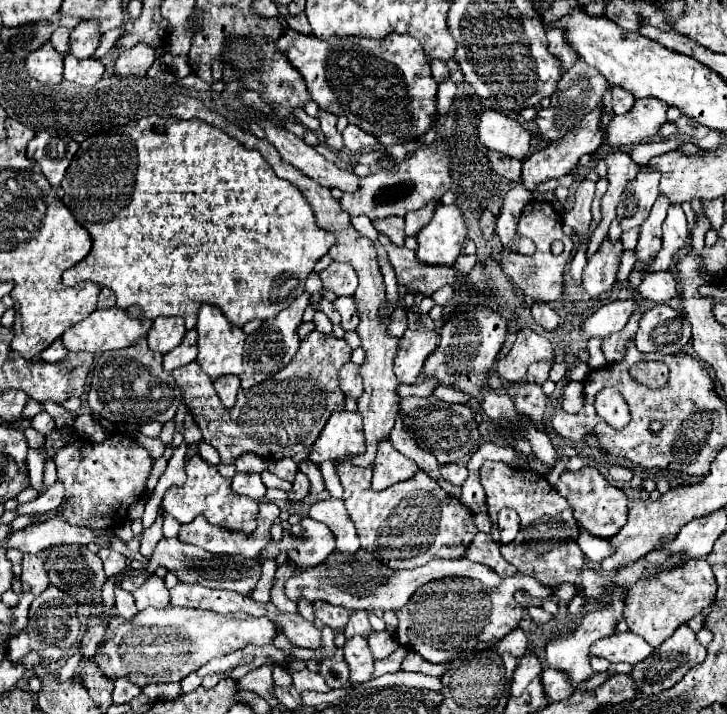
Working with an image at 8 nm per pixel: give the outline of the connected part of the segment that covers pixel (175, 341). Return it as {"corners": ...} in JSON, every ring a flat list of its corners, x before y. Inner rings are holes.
{"corners":[[159,317,153,321,153,327,147,333,149,349,159,353,169,353,181,343,185,333,187,329,181,317]]}

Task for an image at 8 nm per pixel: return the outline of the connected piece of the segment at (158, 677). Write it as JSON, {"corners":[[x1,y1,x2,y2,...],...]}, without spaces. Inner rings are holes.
{"corners":[[173,605,165,609,145,609,133,619,123,619,119,615,109,619,105,637,93,655,93,663,107,679,115,681,119,677,129,677,139,687,181,681,213,657,227,655,247,645,271,643,277,631,275,625,269,625,267,617,255,619,245,613,217,615,213,611]]}

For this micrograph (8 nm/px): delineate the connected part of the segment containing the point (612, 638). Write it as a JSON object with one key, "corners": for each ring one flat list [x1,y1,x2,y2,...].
{"corners":[[613,633,591,645,591,655,603,657,609,663,629,663,629,665,637,665,639,661,647,659,653,651,655,647,647,645,643,637,633,633]]}

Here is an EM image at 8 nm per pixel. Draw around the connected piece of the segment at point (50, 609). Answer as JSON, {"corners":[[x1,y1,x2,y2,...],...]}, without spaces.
{"corners":[[49,585,33,603,29,609,29,623,27,627,7,643,7,657,13,665,23,663,23,657,29,653,37,653,41,657,41,665,49,667,57,663,59,659,67,659,71,647,77,643,79,637,79,621,77,621,77,605,75,601,59,591,57,587]]}

